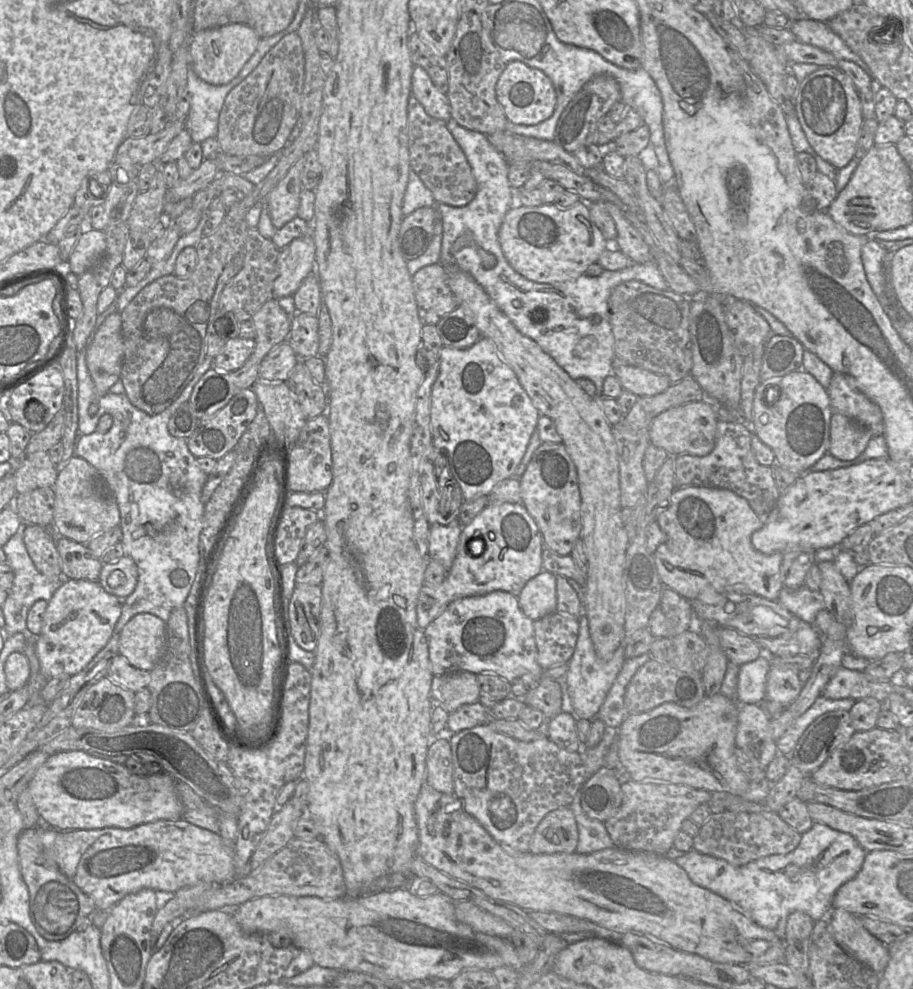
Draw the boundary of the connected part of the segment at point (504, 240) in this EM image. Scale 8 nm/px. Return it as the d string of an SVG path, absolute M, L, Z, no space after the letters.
M584 201L567 208L546 203L537 207L515 204L504 217L499 242L513 269L537 283L561 283L578 278L610 246L592 221L588 203Z

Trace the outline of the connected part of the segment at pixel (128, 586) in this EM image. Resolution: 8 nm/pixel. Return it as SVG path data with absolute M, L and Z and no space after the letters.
M125 555L116 563L103 564L97 581L107 593L125 599L136 588L137 565L131 557Z

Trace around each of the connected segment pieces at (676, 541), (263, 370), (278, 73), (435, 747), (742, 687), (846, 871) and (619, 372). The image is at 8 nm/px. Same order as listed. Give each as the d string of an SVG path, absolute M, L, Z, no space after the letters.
M705 486L676 488L669 504L657 516L655 522L665 535L665 541L653 553L656 568L664 587L668 587L688 600L699 600L705 604L717 605L731 612L735 602L742 596L754 594L777 601L784 588L781 564L783 552L771 555L757 551L752 543L752 534L764 524L748 501L731 490Z
M281 342L274 346L262 360L258 370L258 380L281 380L287 379L300 360L299 356L287 342Z
M297 32L286 34L263 57L258 66L226 96L219 114L216 139L220 152L228 155L271 157L279 154L288 144L288 139L300 115L305 77L304 53Z
M432 738L426 756L425 783L441 793L453 794L453 766L448 738Z
M762 654L740 666L735 700L739 704L759 705L766 700L766 682L771 667L770 656Z
M814 823L811 829L801 834L798 847L785 855L770 855L743 866L733 866L725 860L701 854L695 850L686 852L674 861L685 870L691 881L730 902L740 913L756 924L772 930L784 940L788 916L794 911L808 914L814 921L826 919L833 910L832 900L837 890L854 878L860 871L867 851L854 837L832 829L824 824Z
M616 357L612 374L618 378L623 390L630 391L638 397L654 396L672 385L666 376L620 362Z

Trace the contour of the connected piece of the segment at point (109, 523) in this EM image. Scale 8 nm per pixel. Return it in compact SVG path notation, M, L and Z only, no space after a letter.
M75 455L59 470L52 487L55 493L52 524L62 537L86 543L94 536L119 526L119 507L113 495L99 487L100 477L98 471L87 460Z

